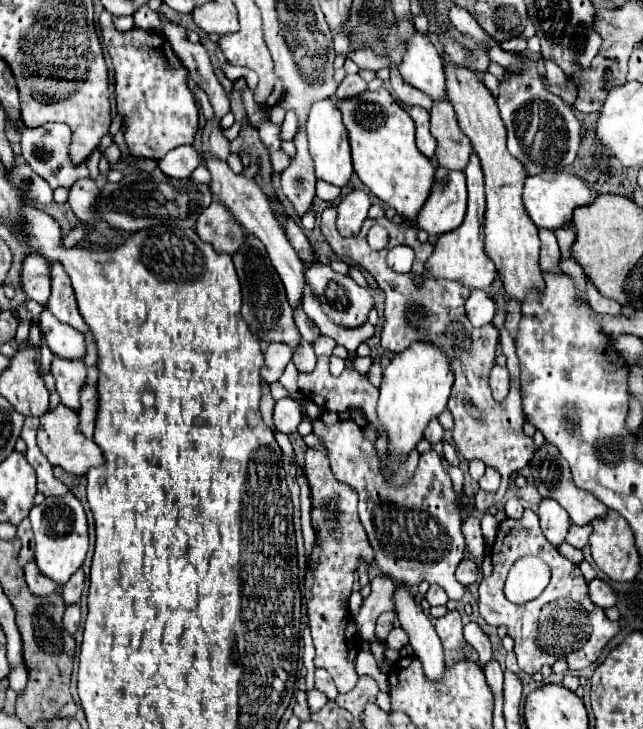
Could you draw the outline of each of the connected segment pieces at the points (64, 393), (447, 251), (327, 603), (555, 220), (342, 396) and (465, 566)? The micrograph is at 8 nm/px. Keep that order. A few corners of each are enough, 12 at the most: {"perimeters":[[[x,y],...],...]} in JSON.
{"perimeters":[[[54,356],[52,376],[60,402],[78,410],[78,392],[86,380],[82,360]],[[472,152],[468,212],[442,234],[422,276],[488,290],[484,250],[484,178]],[[306,448],[316,548],[304,584],[314,666],[340,692],[360,642],[342,598],[374,552],[356,490]],[[542,172],[524,184],[524,208],[538,228],[572,222],[594,202],[574,174]],[[320,356],[298,386],[324,412],[360,410],[376,418],[378,388],[348,366],[340,376]],[[462,560],[456,568],[460,584],[476,582],[476,564]]]}

